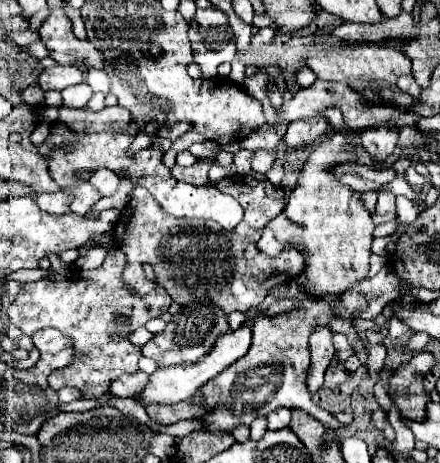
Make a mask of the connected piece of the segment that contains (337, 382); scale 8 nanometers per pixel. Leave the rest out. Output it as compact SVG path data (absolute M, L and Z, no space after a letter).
M331 358L329 362L329 368L325 372L325 380L323 380L323 388L325 390L335 390L339 388L345 380L349 378L349 370L345 368L345 362L341 362L339 358Z

